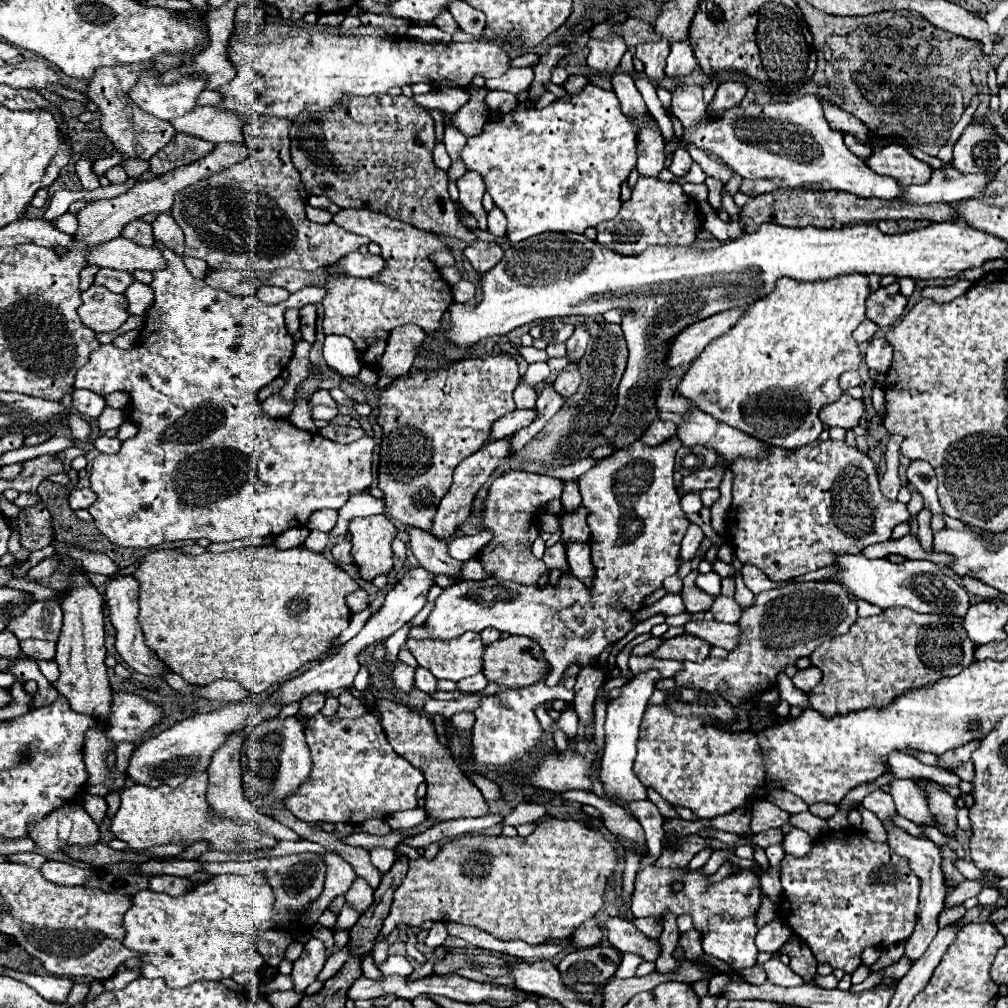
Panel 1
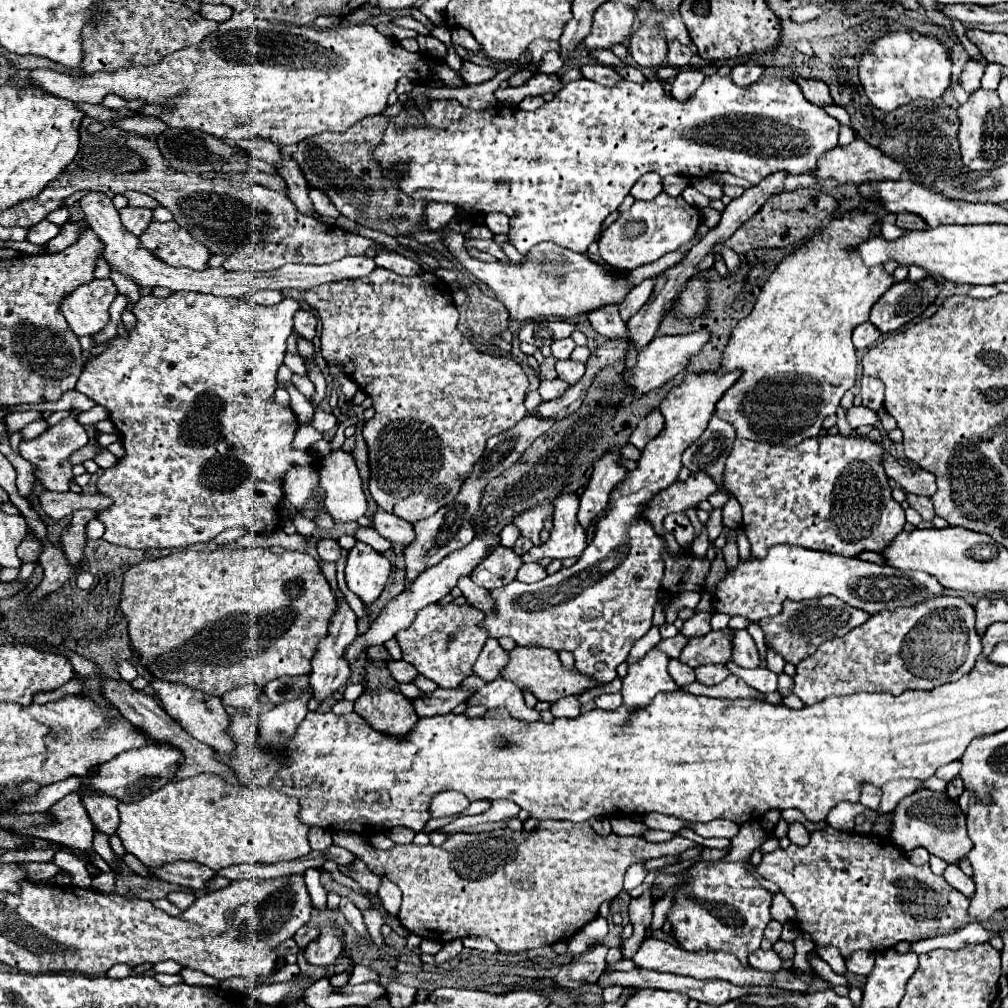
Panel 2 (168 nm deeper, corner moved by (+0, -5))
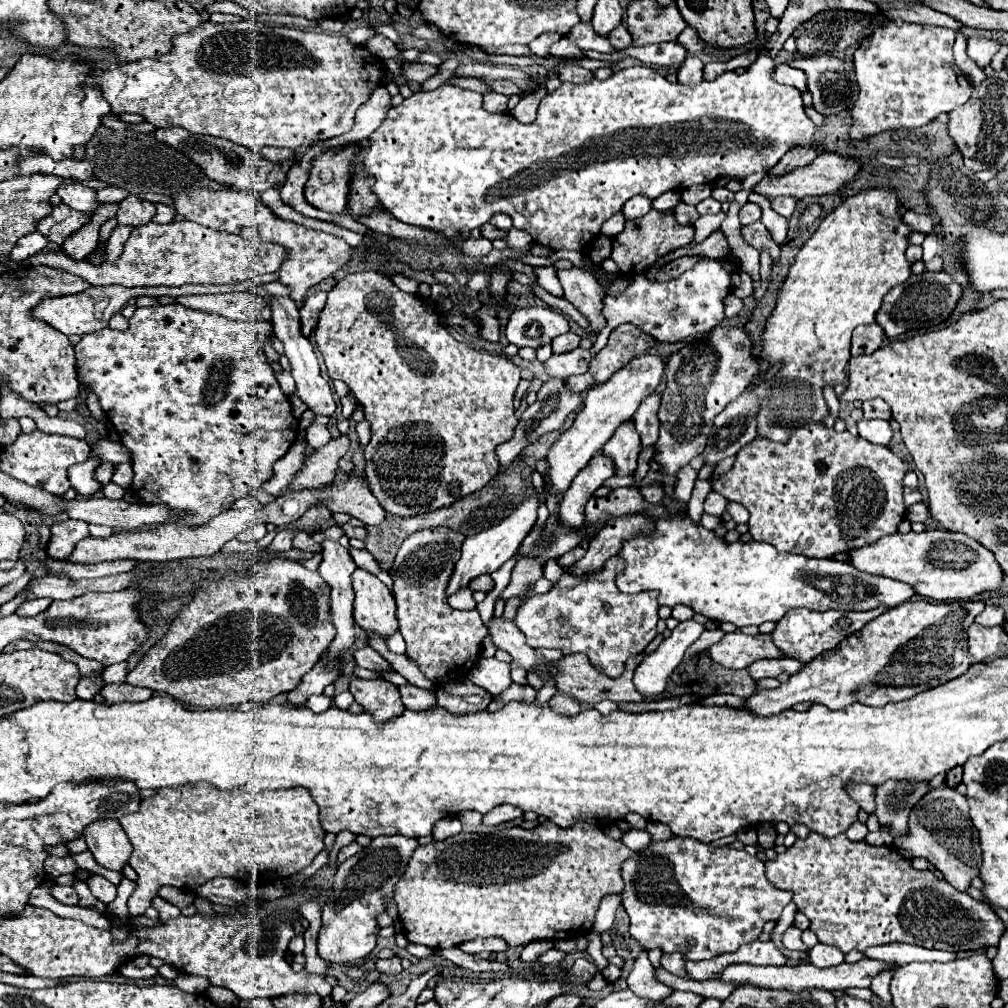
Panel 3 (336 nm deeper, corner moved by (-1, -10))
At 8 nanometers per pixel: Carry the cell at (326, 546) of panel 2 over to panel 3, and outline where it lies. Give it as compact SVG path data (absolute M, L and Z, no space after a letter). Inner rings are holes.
M297 530L293 536L293 548L305 550L305 552L321 552L321 544L317 544L307 532Z

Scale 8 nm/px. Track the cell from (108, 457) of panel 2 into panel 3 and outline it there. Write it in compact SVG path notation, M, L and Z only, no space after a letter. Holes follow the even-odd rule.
M117 464L115 466L115 478L113 478L113 482L115 484L119 484L121 488L125 488L125 490L129 490L131 488L131 482L133 482L133 468L131 468L131 464Z

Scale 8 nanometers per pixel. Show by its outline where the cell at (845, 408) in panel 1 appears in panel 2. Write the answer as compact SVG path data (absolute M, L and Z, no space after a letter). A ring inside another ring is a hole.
M860 405L860 407L850 407L848 411L846 411L846 421L850 423L850 427L852 429L858 429L858 427L862 427L862 425L874 425L876 423L876 413L874 411L870 411L868 407L864 407L864 405Z

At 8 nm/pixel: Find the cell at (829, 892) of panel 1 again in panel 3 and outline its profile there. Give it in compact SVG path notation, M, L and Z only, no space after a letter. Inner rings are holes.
M811 832L805 840L797 840L791 848L779 854L775 862L767 862L765 866L771 884L793 892L797 910L811 920L811 930L817 934L819 942L835 946L843 954L849 950L865 952L869 946L891 942L905 942L949 952L977 952L997 946L1005 932L1003 920L991 910L987 902L979 902L965 892L957 892L931 870L915 870L911 860L903 858L891 846L867 846L865 842L849 840L845 834L827 838L823 834Z

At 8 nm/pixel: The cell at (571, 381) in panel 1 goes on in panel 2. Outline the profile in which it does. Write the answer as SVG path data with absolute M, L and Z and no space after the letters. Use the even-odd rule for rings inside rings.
M566 359L566 361L556 361L556 371L562 381L566 381L568 385L576 385L582 379L586 367L582 363Z

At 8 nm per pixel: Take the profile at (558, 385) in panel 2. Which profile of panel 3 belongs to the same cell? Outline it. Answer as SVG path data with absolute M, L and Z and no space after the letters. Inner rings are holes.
M585 372L579 376L569 376L567 384L569 384L569 388L573 388L573 392L585 392L587 388L591 388L595 384L595 378L589 372Z

